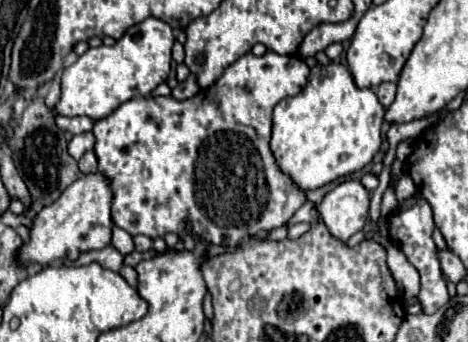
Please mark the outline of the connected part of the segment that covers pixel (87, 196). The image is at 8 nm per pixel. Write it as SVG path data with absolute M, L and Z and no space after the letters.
M100 172L82 176L72 186L68 186L54 204L44 206L38 212L30 228L30 240L24 242L18 250L18 262L22 266L28 266L32 262L46 266L62 258L76 260L82 252L88 250L106 248L112 240L110 204L112 204L112 190L108 178L102 176Z

